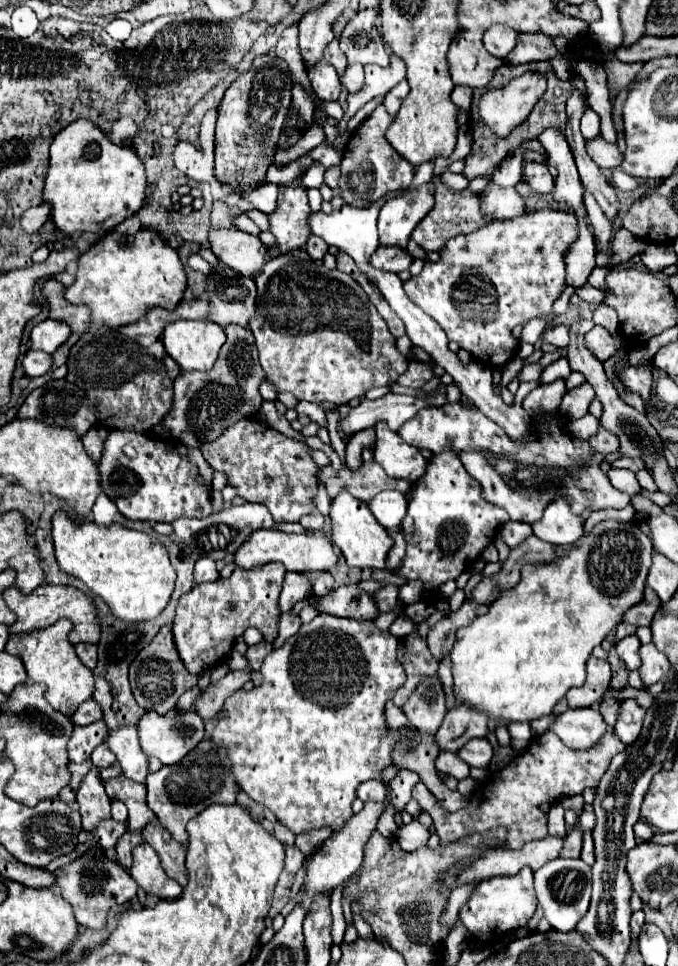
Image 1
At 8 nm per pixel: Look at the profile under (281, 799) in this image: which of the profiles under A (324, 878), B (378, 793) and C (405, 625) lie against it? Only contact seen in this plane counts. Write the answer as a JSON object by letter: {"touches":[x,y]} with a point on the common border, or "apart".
{"A":{"touches":[344,823]},"B":{"touches":[365,781]},"C":{"touches":[393,634]}}

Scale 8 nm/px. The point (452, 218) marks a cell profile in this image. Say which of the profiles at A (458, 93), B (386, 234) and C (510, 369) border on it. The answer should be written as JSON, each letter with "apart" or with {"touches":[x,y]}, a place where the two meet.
{"A":"apart","B":{"touches":[424,217]},"C":"apart"}

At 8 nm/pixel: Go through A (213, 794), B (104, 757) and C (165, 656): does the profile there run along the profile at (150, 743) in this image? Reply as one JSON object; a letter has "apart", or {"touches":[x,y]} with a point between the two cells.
{"A":{"touches":[184,755]},"B":"apart","C":{"touches":[159,713]}}

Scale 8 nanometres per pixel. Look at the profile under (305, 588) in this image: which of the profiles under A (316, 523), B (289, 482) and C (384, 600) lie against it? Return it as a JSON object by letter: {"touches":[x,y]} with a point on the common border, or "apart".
{"A":"apart","B":"apart","C":"apart"}

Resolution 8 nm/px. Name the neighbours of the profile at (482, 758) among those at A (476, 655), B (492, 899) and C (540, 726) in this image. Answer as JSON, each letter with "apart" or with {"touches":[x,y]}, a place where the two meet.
{"A":"apart","B":"apart","C":"apart"}

